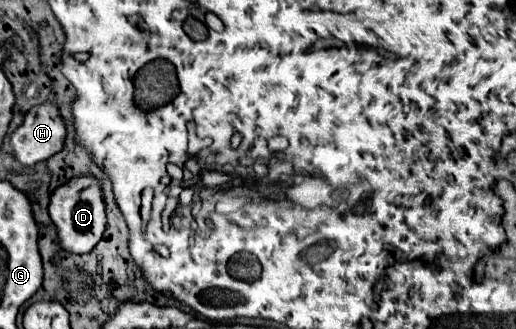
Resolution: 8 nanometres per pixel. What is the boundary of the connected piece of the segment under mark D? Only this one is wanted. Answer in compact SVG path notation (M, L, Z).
M78 176L58 186L50 198L50 218L58 228L60 246L74 254L90 252L106 230L106 202L102 184L94 176Z

